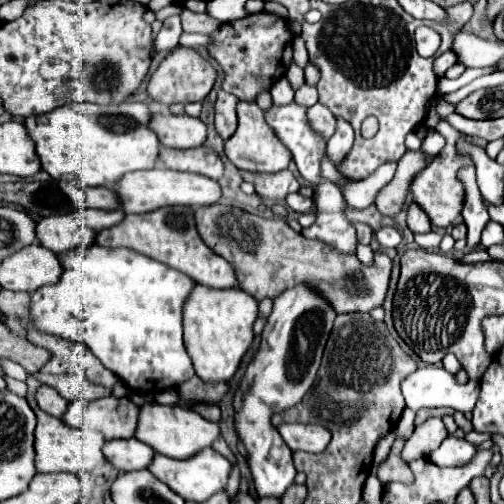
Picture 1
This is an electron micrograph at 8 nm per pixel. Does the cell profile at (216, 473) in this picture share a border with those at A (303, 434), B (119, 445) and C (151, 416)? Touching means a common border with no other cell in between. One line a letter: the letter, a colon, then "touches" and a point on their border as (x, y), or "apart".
A: apart
B: touches (152, 461)
C: touches (184, 459)

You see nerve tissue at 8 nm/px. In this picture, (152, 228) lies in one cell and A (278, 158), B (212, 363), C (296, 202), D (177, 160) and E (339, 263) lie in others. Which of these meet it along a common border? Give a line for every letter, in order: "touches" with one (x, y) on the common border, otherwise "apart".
A: apart
B: touches (216, 288)
C: apart
D: apart
E: touches (214, 251)

